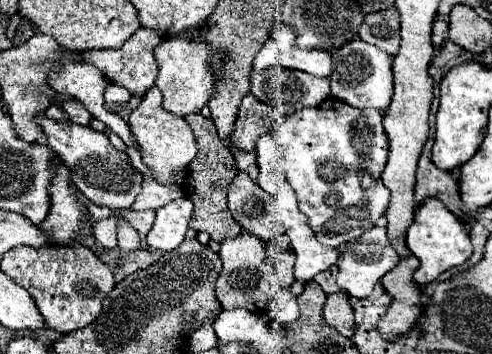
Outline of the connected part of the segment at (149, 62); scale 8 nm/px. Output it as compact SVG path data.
M139 29L121 49L93 49L93 51L85 51L81 59L101 69L111 83L125 87L133 95L145 95L155 85L157 79L157 61L153 59L153 49L159 45L159 41L161 39L157 37L155 31Z

